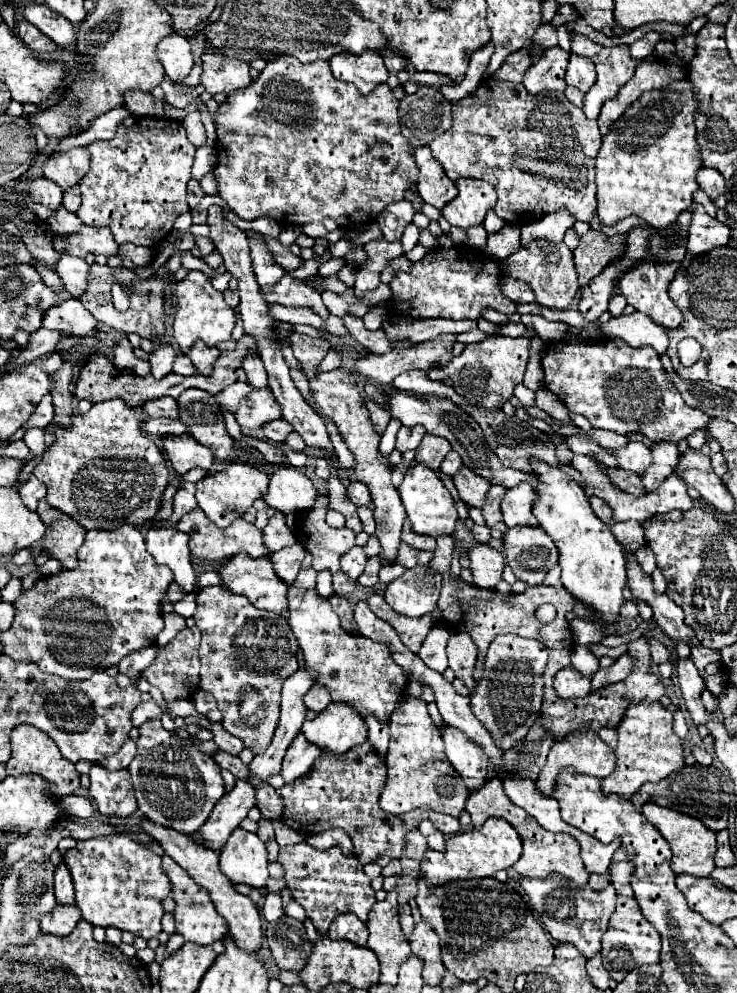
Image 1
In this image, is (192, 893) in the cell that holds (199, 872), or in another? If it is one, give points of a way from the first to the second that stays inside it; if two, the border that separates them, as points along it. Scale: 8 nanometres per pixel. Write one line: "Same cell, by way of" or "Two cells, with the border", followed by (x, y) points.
Two cells, with the border (164, 854), (173, 859), (178, 866), (181, 866), (197, 885), (200, 885), (209, 892), (217, 913), (222, 915), (228, 923), (228, 936)

